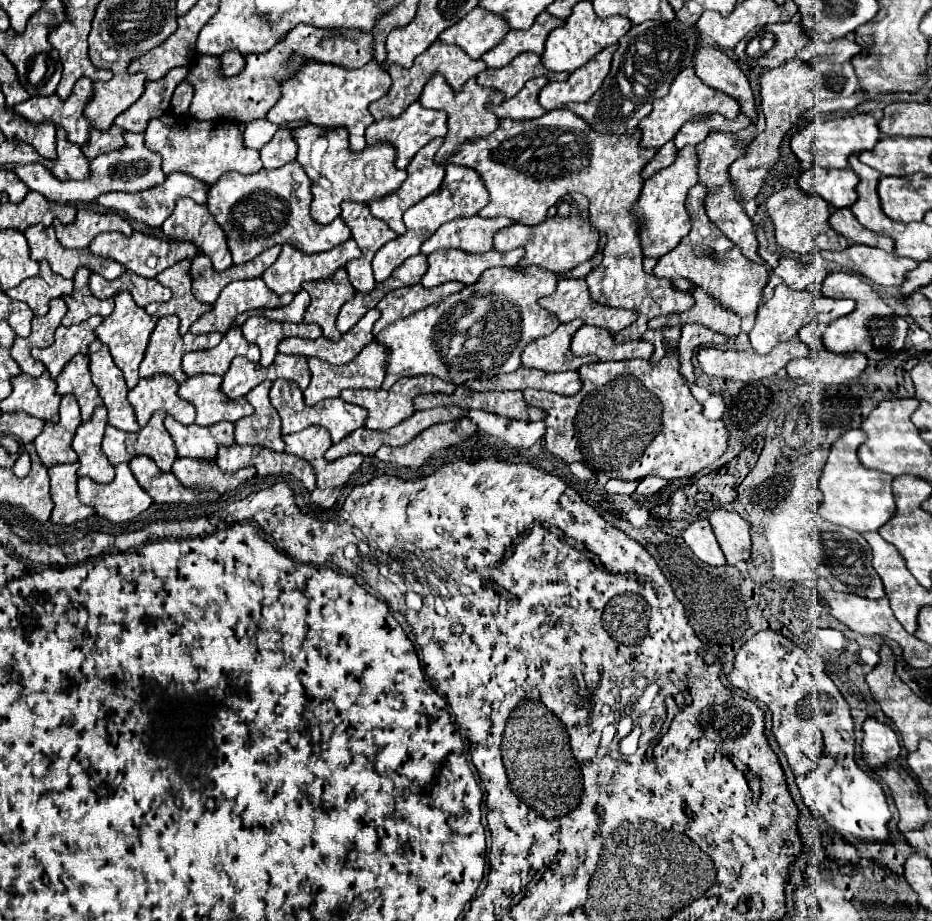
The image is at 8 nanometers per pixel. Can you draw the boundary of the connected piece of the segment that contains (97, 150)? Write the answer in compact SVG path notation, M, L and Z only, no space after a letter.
M112 125L108 131L92 131L92 133L90 133L90 143L86 143L86 145L82 147L84 155L86 155L88 159L94 159L94 157L98 157L100 153L108 153L108 151L112 151L112 149L122 147L122 145L124 145L122 133L124 133L124 131L122 131L120 127L116 127L116 125Z

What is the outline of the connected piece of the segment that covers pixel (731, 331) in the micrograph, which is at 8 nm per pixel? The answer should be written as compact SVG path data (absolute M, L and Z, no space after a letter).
M702 289L692 291L694 307L684 313L674 313L668 317L656 317L648 321L650 329L662 329L662 327L684 327L690 323L704 325L706 329L712 329L726 337L738 337L742 333L740 329L740 317L736 313L726 311L720 307L712 297L708 297Z

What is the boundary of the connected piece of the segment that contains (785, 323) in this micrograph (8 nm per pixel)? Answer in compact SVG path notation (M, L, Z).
M780 283L774 289L772 299L768 299L766 303L762 303L758 307L758 315L756 315L756 323L750 331L750 343L756 349L756 353L764 355L770 353L776 345L790 341L792 337L798 335L798 331L810 323L810 305L812 305L812 293L810 291L792 291L790 287L786 287L784 283Z

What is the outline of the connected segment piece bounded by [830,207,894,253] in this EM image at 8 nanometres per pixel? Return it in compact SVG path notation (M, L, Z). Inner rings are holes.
M848 207L836 209L830 215L830 227L836 233L844 235L850 243L862 243L862 245L868 245L868 247L880 247L880 249L884 249L888 253L894 249L894 241L890 237L882 237L882 235L872 233L866 227L862 227Z

